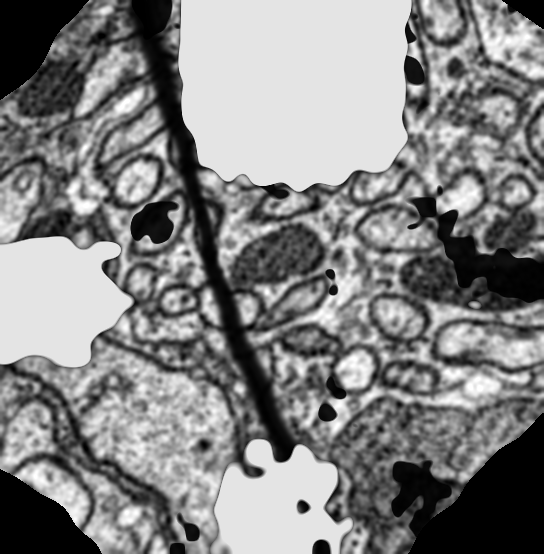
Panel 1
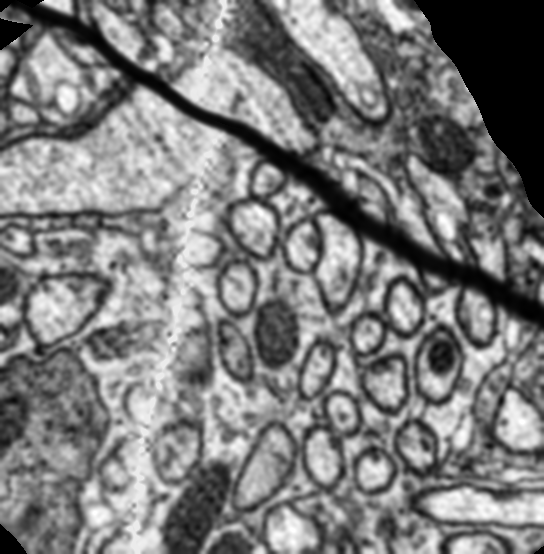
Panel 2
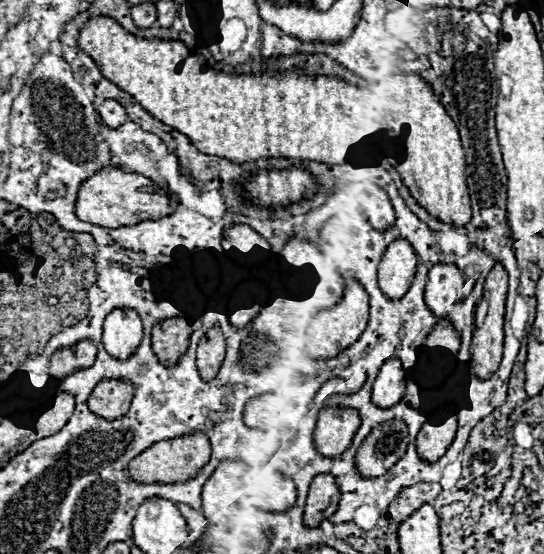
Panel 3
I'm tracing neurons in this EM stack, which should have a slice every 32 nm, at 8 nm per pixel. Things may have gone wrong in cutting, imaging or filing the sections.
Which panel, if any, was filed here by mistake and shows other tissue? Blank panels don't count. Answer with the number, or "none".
none

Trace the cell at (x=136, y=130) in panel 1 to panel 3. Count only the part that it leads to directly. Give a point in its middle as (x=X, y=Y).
(x=489, y=317)

